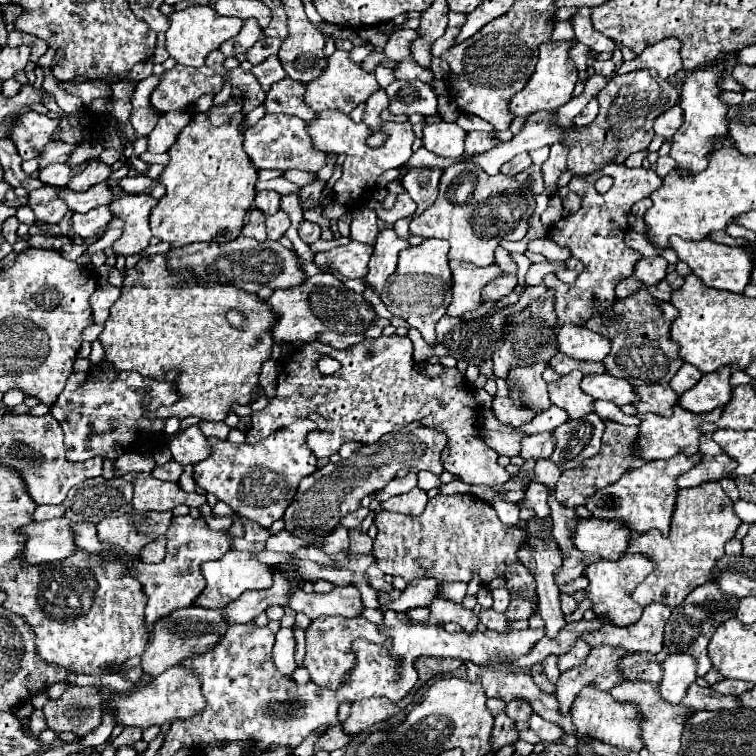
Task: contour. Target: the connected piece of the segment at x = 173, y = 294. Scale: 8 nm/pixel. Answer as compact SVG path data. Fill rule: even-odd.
M141 255L133 269L127 269L127 277L141 275L141 279L127 279L121 287L121 297L113 303L111 315L103 325L99 341L105 349L105 359L113 363L117 373L121 371L137 371L145 377L165 377L167 371L179 371L173 385L177 389L179 401L169 407L161 407L155 411L145 409L145 417L199 417L203 421L225 421L229 409L233 405L247 405L251 401L251 391L259 385L257 375L261 365L271 357L271 325L273 313L271 309L259 301L255 295L241 291L233 285L197 285L189 273L171 273L165 267L165 255ZM179 281L189 281L189 287L179 287ZM229 309L239 309L245 313L247 323L243 329L235 329L227 323L225 313Z

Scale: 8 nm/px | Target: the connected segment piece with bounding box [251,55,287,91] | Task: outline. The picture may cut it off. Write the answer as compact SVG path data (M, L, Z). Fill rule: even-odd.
M271 55L269 59L265 59L263 63L255 65L251 69L251 73L257 77L257 81L261 83L263 91L269 91L269 87L275 83L275 81L281 81L283 77L287 77L287 73L283 71L277 55Z

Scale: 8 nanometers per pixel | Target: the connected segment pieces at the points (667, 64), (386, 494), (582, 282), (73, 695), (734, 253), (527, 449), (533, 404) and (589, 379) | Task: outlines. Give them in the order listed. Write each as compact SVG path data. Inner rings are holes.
M673 37L663 39L655 45L649 45L643 53L639 53L635 59L625 61L617 73L629 73L637 69L653 69L661 79L667 79L669 75L677 73L681 69L681 55L679 55L681 43Z
M407 473L405 477L395 477L393 481L389 481L387 487L379 491L377 497L379 497L379 501L387 501L393 495L401 495L401 493L413 489L415 485L417 485L417 475L415 473Z
M607 165L601 171L585 177L585 179L573 179L568 184L569 191L583 194L583 205L577 213L567 215L559 219L555 225L549 227L549 239L555 241L561 247L567 247L571 251L571 257L579 259L585 269L579 273L579 277L573 283L563 283L555 275L549 275L543 279L543 283L555 291L555 315L559 325L573 323L573 325L585 325L585 321L595 313L595 307L609 307L615 299L615 285L633 275L635 261L641 259L641 253L627 247L623 237L631 229L629 227L629 213L631 207L643 199L649 197L657 187L661 185L661 177L653 169L629 169L625 165ZM603 175L613 177L613 187L607 193L597 193L595 181Z
M71 687L61 699L43 705L45 721L55 733L73 731L77 737L93 731L101 723L105 697L95 687Z
M671 237L669 249L673 249L677 253L679 261L685 261L689 265L689 269L709 287L743 293L745 285L749 283L753 263L751 263L751 255L743 247L727 247L727 245L707 241L707 239L705 241L685 241L679 237Z
M539 433L539 435L531 435L531 437L525 437L521 441L521 453L519 457L523 461L527 459L549 459L549 455L553 453L555 449L555 443L553 443L553 435L551 433Z
M537 361L533 365L509 369L509 375L505 381L509 385L509 399L513 401L513 405L533 409L535 415L551 407L551 401L547 395L547 383L541 379L541 373L545 371L545 367L547 363Z
M609 373L603 375L585 375L581 381L581 391L591 395L593 399L605 399L613 401L615 405L625 405L625 403L637 403L637 393L625 379L617 379Z

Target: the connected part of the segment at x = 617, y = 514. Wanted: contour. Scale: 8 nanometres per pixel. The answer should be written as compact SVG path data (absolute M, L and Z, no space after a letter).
M681 453L681 455L675 455L671 459L647 461L641 469L629 469L627 473L623 473L623 477L617 483L607 485L605 489L597 489L597 493L593 493L593 497L589 497L585 507L593 517L617 519L627 529L631 529L635 533L659 529L663 535L667 535L671 513L675 507L677 489L679 489L675 485L675 479L677 479L677 475L681 475L681 473L689 471L693 465L697 465L699 459L701 459L699 453L691 455L691 457Z

